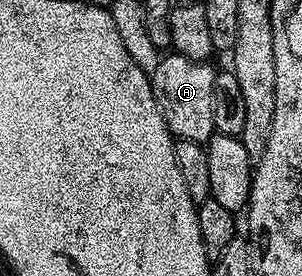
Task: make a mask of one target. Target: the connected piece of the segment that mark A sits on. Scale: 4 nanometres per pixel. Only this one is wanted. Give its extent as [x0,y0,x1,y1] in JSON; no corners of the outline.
[151,51,218,143]

